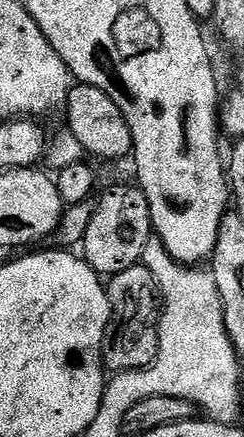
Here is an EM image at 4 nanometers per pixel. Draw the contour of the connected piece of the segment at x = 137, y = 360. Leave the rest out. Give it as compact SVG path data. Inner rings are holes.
M139 263L109 278L106 290L110 300L110 321L102 344L102 363L111 374L146 369L158 354L158 318L160 294L158 284L145 265Z

